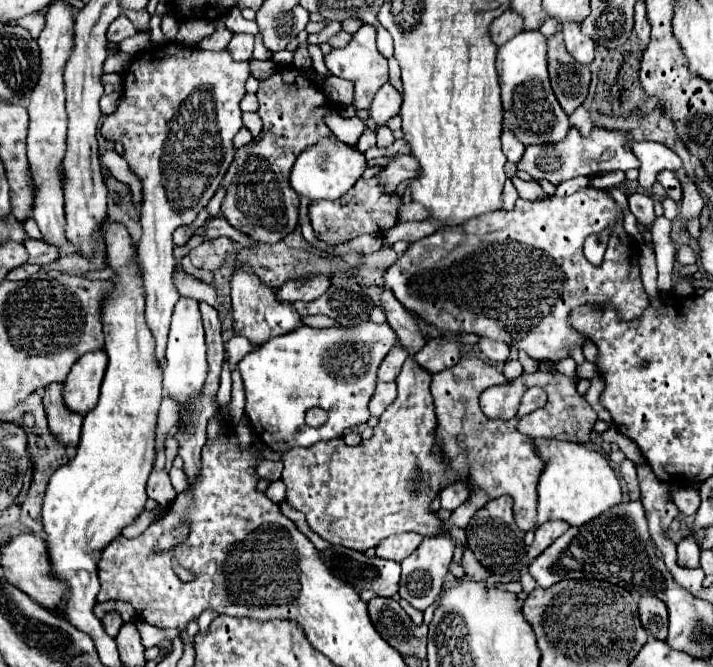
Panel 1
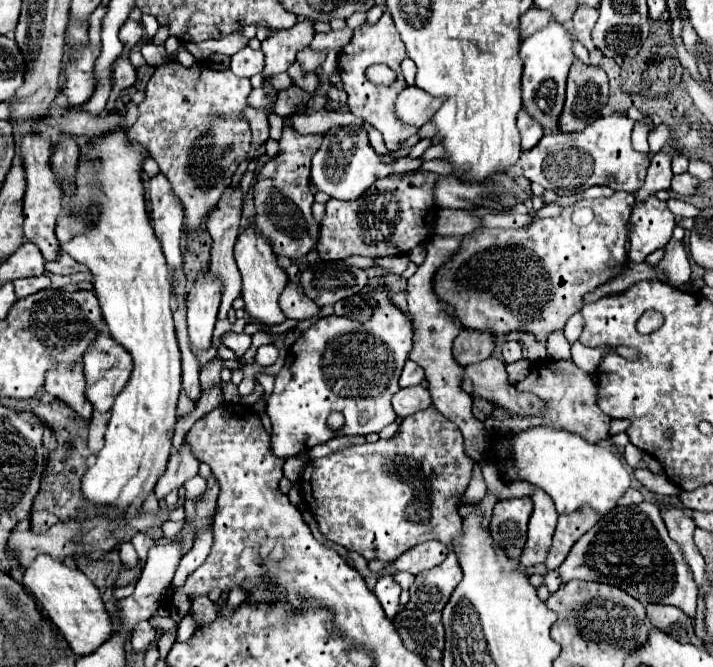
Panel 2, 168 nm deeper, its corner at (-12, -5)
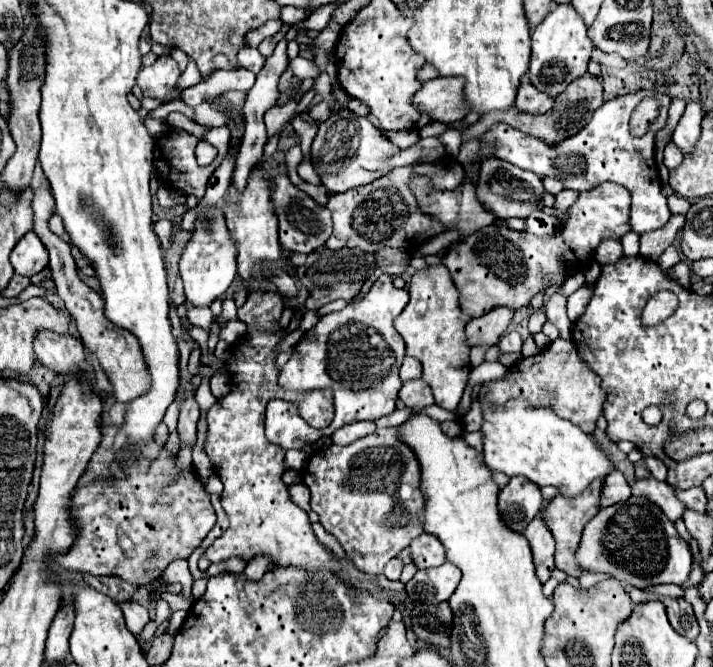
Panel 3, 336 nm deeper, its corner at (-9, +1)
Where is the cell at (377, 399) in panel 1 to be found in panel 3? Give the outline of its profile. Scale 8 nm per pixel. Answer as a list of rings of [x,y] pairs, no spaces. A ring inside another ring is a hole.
[[[421,378],[405,382],[403,388],[399,390],[399,398],[405,402],[407,408],[413,408],[413,410],[421,410],[435,404],[431,388]]]

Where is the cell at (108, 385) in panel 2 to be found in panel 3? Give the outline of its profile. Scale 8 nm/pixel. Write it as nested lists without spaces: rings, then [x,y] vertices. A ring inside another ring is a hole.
[[[45,180],[41,190],[35,190],[35,200],[33,200],[35,224],[33,224],[33,232],[41,238],[41,242],[49,250],[49,256],[51,256],[49,268],[51,268],[53,280],[57,284],[57,294],[65,302],[67,312],[75,318],[77,330],[79,330],[79,336],[81,336],[85,348],[91,350],[91,354],[99,360],[101,368],[105,370],[105,374],[107,374],[107,378],[109,378],[109,382],[113,386],[115,398],[119,402],[131,402],[133,398],[139,398],[141,394],[145,394],[145,390],[149,390],[149,372],[147,372],[147,366],[145,366],[145,356],[141,356],[141,344],[137,344],[137,338],[129,330],[117,328],[115,324],[111,324],[105,318],[105,304],[103,304],[101,294],[93,292],[83,280],[79,280],[77,266],[75,266],[75,260],[71,256],[71,246],[49,230],[47,220],[53,214],[53,206],[55,206],[53,194],[51,194],[49,182]]]

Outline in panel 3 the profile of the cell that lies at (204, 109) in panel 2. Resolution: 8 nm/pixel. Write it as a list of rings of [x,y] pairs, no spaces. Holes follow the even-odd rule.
[[[163,56],[153,66],[141,68],[137,76],[137,86],[141,88],[145,98],[157,98],[157,100],[169,102],[175,92],[175,84],[179,76],[181,76],[181,70],[177,62],[171,56]]]

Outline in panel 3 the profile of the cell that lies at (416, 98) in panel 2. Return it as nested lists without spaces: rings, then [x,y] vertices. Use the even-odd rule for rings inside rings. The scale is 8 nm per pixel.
[[[435,78],[423,82],[423,88],[413,96],[413,104],[419,112],[429,114],[433,120],[451,124],[467,116],[469,110],[461,106],[461,90],[465,82],[461,78]]]

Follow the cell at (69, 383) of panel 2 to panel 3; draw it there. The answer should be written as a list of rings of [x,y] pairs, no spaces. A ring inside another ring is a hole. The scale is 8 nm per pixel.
[[[41,330],[33,338],[33,350],[37,360],[55,372],[71,372],[83,368],[85,348],[79,338],[71,334],[57,334],[53,330]]]

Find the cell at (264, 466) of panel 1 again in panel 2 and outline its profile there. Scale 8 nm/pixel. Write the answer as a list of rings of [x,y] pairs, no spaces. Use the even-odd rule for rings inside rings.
[[[288,458],[286,464],[284,464],[284,476],[286,476],[290,482],[298,482],[302,470],[304,470],[304,462],[302,462],[302,460]]]

